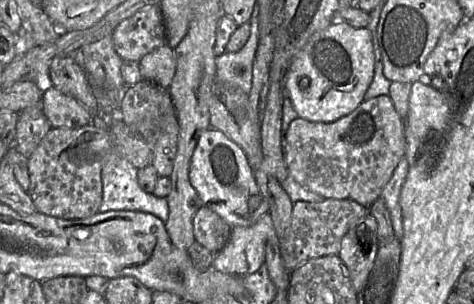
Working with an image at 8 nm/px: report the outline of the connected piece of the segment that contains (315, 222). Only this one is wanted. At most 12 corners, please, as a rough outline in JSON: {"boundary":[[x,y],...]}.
{"boundary":[[349,199],[293,203],[284,267],[338,255],[369,208]]}

